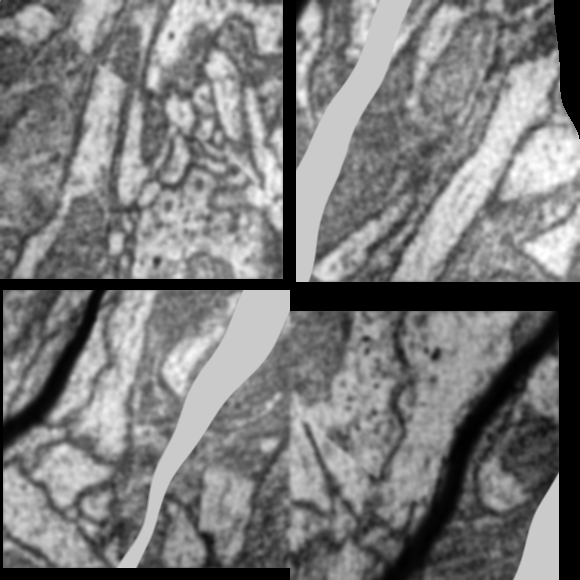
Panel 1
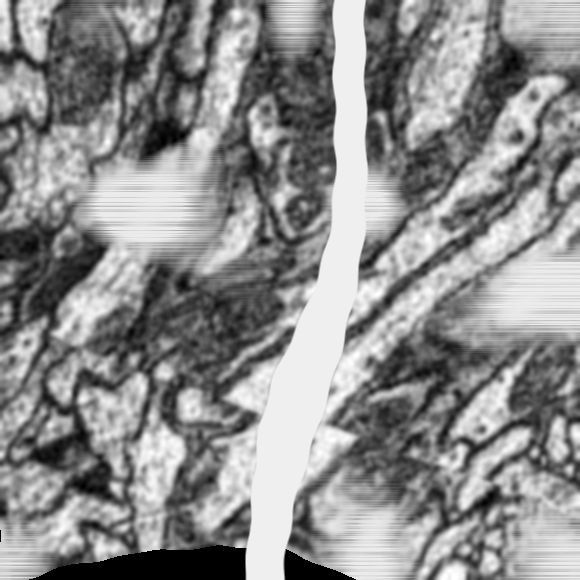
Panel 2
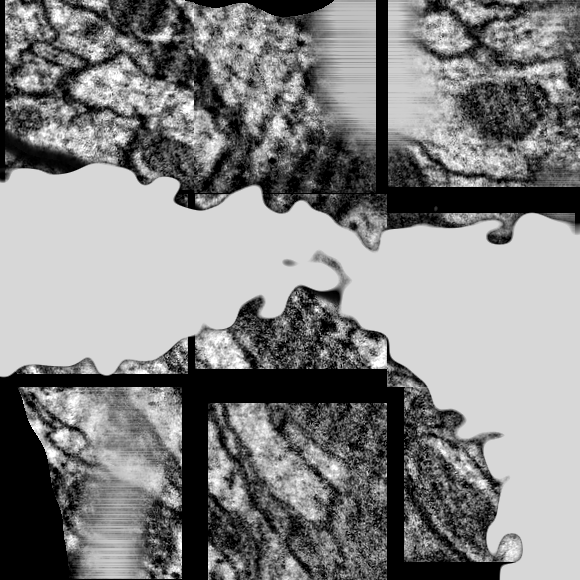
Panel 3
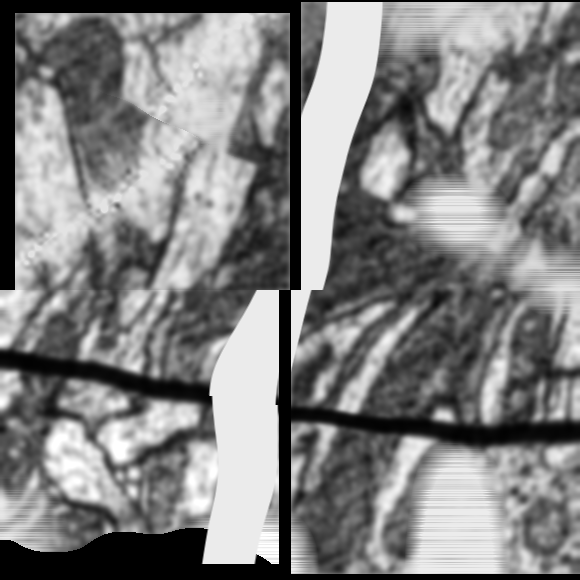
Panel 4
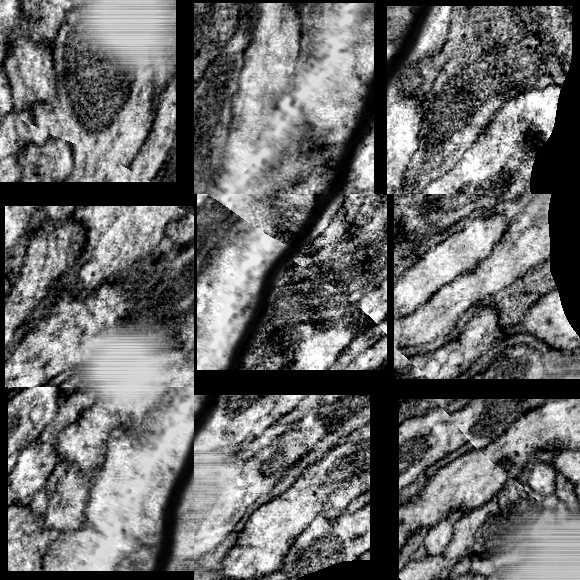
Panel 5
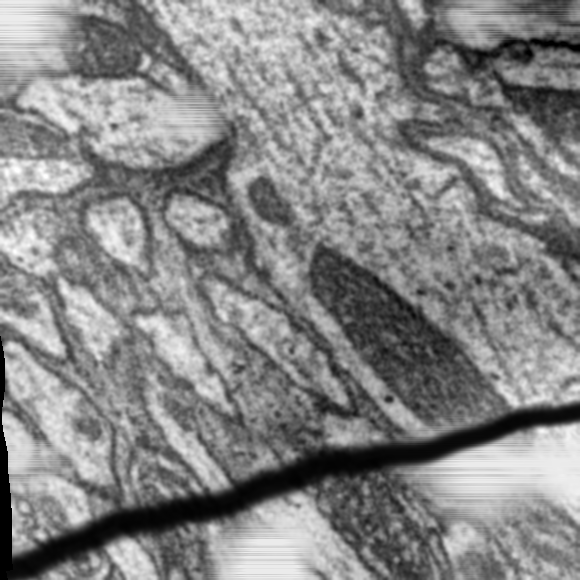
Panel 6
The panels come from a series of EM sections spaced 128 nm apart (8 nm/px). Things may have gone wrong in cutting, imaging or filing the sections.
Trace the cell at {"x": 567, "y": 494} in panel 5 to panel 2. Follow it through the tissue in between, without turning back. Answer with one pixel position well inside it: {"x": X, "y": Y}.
{"x": 579, "y": 432}

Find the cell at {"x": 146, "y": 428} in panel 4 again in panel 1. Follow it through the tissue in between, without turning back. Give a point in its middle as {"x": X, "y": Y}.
{"x": 70, "y": 468}

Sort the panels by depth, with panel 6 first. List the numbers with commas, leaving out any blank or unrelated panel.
6, 3, 5, 2, 1, 4

